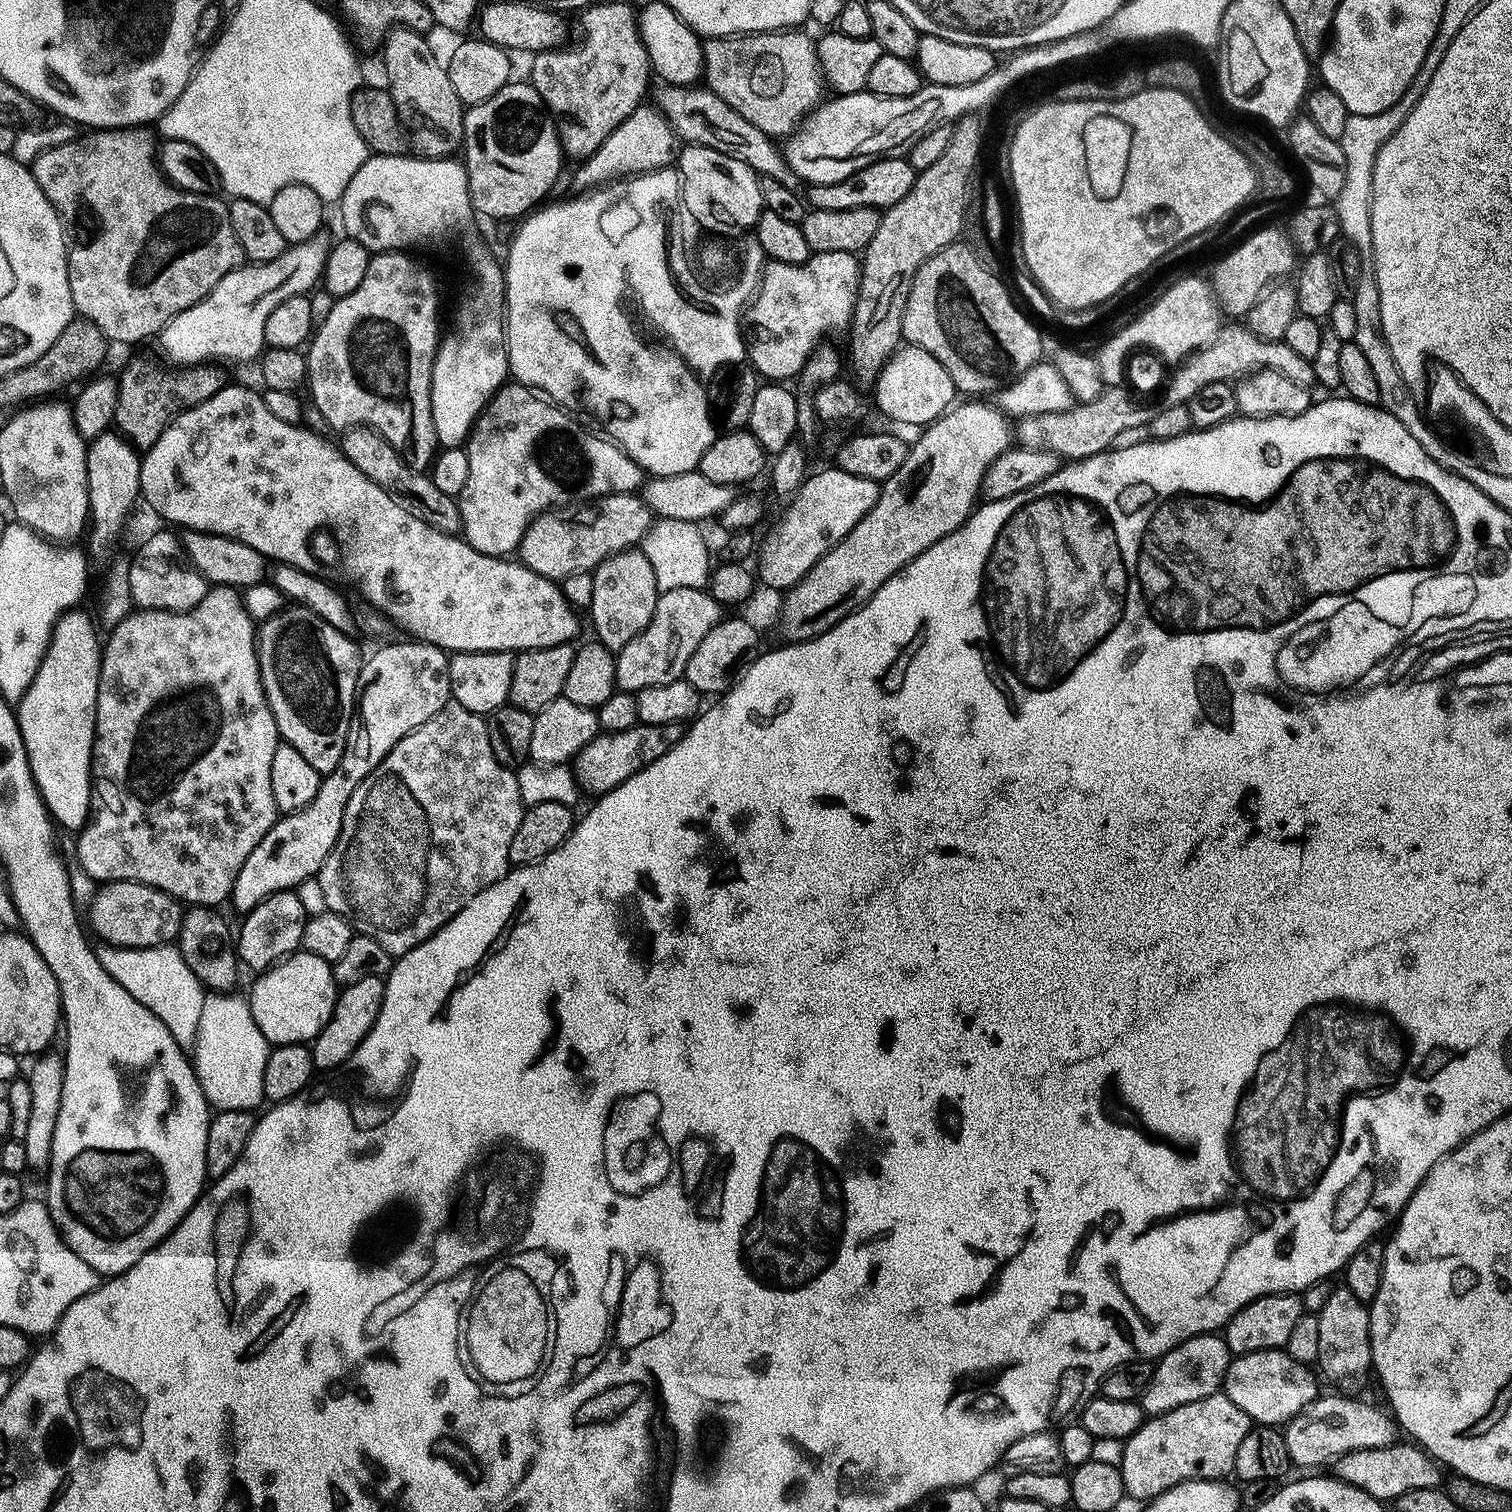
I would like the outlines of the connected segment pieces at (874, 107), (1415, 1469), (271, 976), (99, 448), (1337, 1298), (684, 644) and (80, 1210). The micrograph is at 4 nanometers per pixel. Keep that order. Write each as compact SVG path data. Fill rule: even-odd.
M867 90L855 92L849 96L837 95L836 100L821 103L805 119L804 123L787 137L782 153L801 181L809 185L816 184L816 156L836 156L836 120L856 120L856 128L848 128L844 132L844 140L852 140L848 144L848 152L868 152L868 148L888 148L888 98L876 96Z
M1397 1442L1385 1448L1354 1450L1334 1461L1335 1479L1345 1480L1381 1502L1394 1502L1406 1490L1430 1490L1442 1484L1442 1468L1433 1457L1415 1443Z
M303 950L297 952L295 956L288 957L287 960L280 961L279 964L275 964L267 972L259 973L253 980L256 981L252 984L252 993L247 993L246 999L258 1030L262 1030L262 1034L272 1046L302 1044L315 1040L316 1035L326 1026L336 1005L338 985L335 978L332 977L332 964Z
M115 431L98 434L88 444L86 454L86 482L88 483L88 515L90 517L90 536L92 541L86 544L87 551L93 557L113 555L112 547L128 520L128 511L135 506L140 494L141 453L132 447L130 441Z
M1345 1286L1335 1287L1323 1310L1317 1313L1318 1354L1317 1367L1338 1388L1346 1394L1354 1394L1370 1376L1372 1347L1369 1336L1369 1307L1354 1296ZM1321 1368L1321 1369L1320 1369Z
M683 588L659 593L650 622L633 640L626 644L622 651L615 653L617 689L635 694L650 686L666 686L666 682L681 679L686 670L686 662L690 662L694 650L698 647L698 642L702 642L702 638L706 638L707 632L720 619L722 619L721 604L713 596L709 596L703 588Z
M131 1003L128 1004L120 1004L117 1008L111 1008L108 1004L92 1004L88 1012L81 1014L80 1021L76 1024L76 1040L69 1042L68 1053L64 1056L62 1102L58 1110L56 1129L52 1135L52 1162L46 1172L48 1213L52 1215L60 1237L75 1256L82 1258L82 1262L86 1262L104 1278L128 1272L130 1266L134 1266L134 1262L142 1258L142 1254L146 1254L151 1248L157 1248L200 1199L206 1188L204 1180L206 1181L208 1176L206 1142L210 1123L210 1105L196 1077L195 1067L186 1055L185 1049L174 1038L174 1034L170 1034L168 1027L149 1008L133 1007Z

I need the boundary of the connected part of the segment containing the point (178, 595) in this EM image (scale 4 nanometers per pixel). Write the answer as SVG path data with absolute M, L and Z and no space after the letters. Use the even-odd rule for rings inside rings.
M156 532L140 548L136 560L130 563L130 594L137 609L153 608L163 612L191 612L210 585L202 573L182 562L182 548L168 532ZM181 560L181 564L180 564Z

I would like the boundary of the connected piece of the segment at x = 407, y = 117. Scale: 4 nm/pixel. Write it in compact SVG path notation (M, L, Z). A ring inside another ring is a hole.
M397 28L387 37L384 48L384 72L388 75L386 87L391 92L398 106L398 114L407 122L406 127L411 133L410 144L421 157L440 158L445 155L444 144L463 145L464 142L464 113L466 105L454 94L454 85L450 83L450 74L445 61L432 53L421 33L409 28Z

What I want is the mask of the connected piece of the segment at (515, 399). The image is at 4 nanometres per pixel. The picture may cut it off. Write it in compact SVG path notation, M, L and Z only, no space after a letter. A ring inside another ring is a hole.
M519 382L505 383L498 389L480 419L472 425L466 451L470 458L470 478L460 491L460 522L463 539L474 550L487 556L507 557L515 553L525 530L535 517L549 510L560 510L571 500L595 502L602 496L635 493L645 483L646 473L637 466L619 444L603 435L587 432L567 416L563 407L541 398L533 389Z

